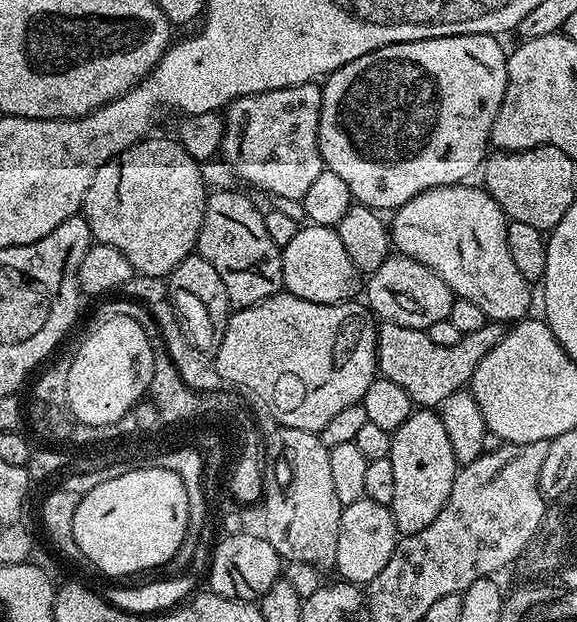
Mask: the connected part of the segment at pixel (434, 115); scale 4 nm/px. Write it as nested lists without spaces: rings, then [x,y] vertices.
[[[455,34],[445,38],[427,38],[417,42],[395,42],[372,50],[366,56],[358,56],[350,64],[332,71],[327,75],[322,89],[322,108],[320,109],[320,123],[318,124],[318,140],[320,141],[320,155],[325,167],[346,180],[353,199],[361,206],[369,206],[377,212],[395,212],[402,204],[426,192],[430,188],[439,186],[454,186],[469,181],[472,173],[483,167],[486,155],[490,150],[492,125],[494,116],[498,116],[498,108],[502,108],[502,100],[506,96],[508,83],[508,54],[500,47],[501,39],[490,34]]]

